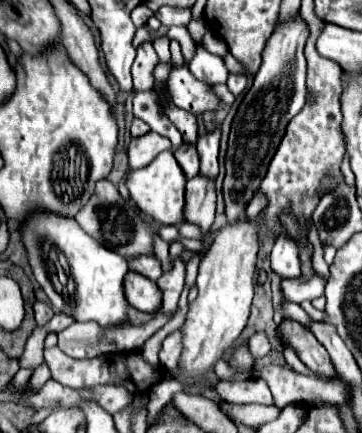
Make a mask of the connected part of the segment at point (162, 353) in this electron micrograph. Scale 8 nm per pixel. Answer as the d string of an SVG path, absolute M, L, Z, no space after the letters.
M175 330L173 334L169 334L159 350L159 360L161 360L161 366L165 370L175 370L177 366L177 354L181 354L181 332Z

